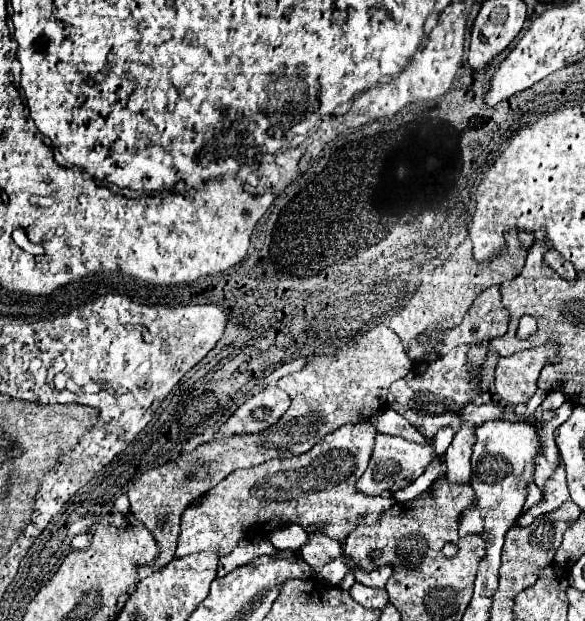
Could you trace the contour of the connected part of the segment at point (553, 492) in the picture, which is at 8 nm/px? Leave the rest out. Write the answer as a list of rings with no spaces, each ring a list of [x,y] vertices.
[[[561,463],[561,467],[551,475],[549,483],[545,485],[545,501],[537,503],[529,511],[525,511],[517,523],[519,525],[529,525],[537,515],[543,515],[543,513],[549,513],[549,511],[557,509],[567,499],[569,499],[569,489],[567,489],[567,479],[565,479],[565,467]]]

